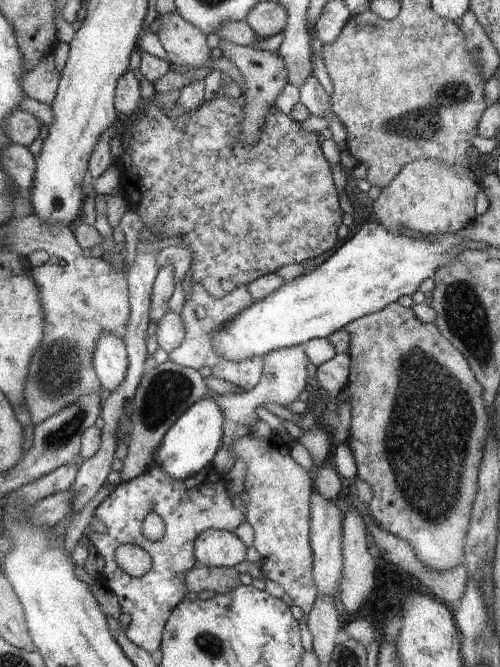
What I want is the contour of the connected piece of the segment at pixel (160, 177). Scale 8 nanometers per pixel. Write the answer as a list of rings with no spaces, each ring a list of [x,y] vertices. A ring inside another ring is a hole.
[[[220,94],[212,100],[202,102],[197,109],[185,111],[178,103],[172,105],[171,108],[162,108],[155,96],[152,97],[150,104],[146,104],[142,98],[139,107],[127,118],[122,118],[119,124],[120,134],[125,134],[126,126],[130,126],[130,141],[128,148],[125,149],[125,152],[130,154],[130,169],[122,170],[119,180],[120,188],[129,202],[130,210],[138,213],[146,230],[156,230],[164,238],[180,237],[178,246],[188,249],[192,253],[189,268],[192,272],[192,281],[201,283],[210,293],[210,296],[215,299],[221,299],[230,294],[235,287],[246,287],[254,279],[276,273],[286,265],[300,265],[301,262],[312,260],[320,254],[326,254],[328,250],[332,250],[336,246],[338,242],[337,230],[342,224],[343,211],[340,209],[336,186],[332,180],[330,163],[326,160],[321,149],[322,141],[319,134],[306,130],[294,117],[284,114],[274,104],[272,111],[265,116],[266,123],[261,128],[262,132],[258,142],[253,145],[241,143],[239,136],[244,119],[244,100],[243,94],[236,98]]]

